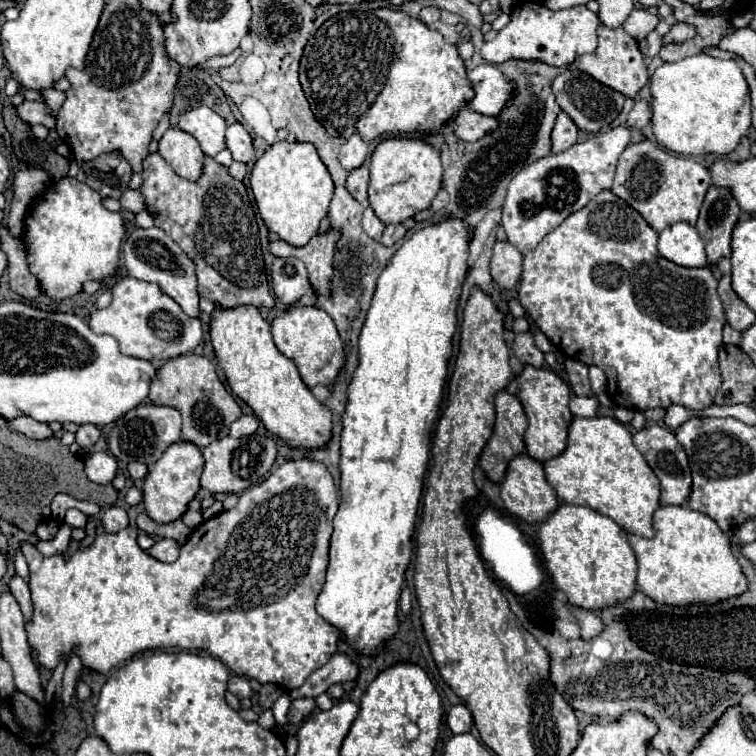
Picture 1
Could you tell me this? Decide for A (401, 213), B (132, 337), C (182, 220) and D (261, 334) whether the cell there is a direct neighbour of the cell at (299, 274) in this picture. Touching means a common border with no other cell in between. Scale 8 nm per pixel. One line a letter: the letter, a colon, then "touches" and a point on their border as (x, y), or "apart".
A: apart
B: apart
C: touches (271, 288)
D: apart

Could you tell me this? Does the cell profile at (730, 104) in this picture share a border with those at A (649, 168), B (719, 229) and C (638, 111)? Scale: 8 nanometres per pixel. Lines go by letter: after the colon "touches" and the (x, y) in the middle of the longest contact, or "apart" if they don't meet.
A: touches (673, 152)
B: apart
C: touches (651, 112)

